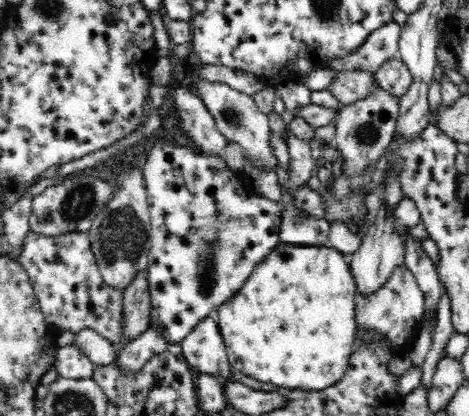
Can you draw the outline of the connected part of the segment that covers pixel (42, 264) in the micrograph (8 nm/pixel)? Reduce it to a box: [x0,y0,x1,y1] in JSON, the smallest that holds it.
[17,232,122,351]

